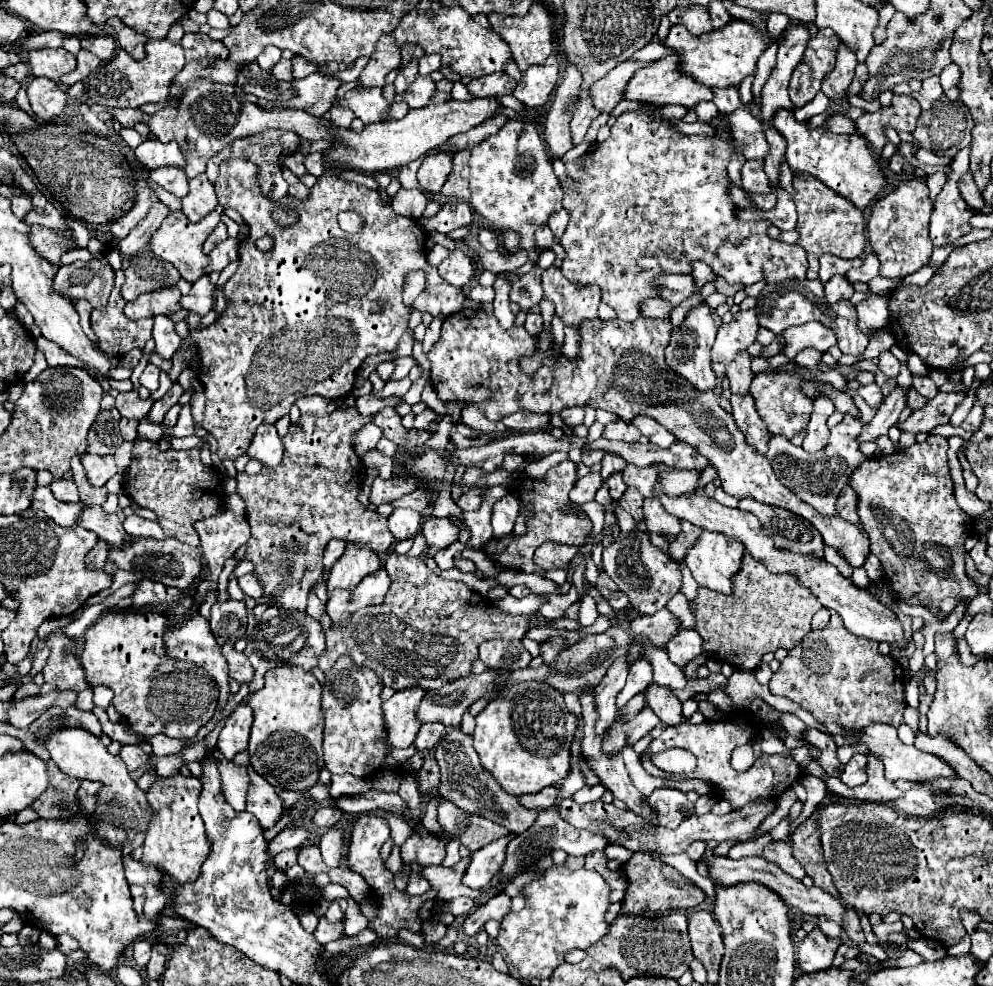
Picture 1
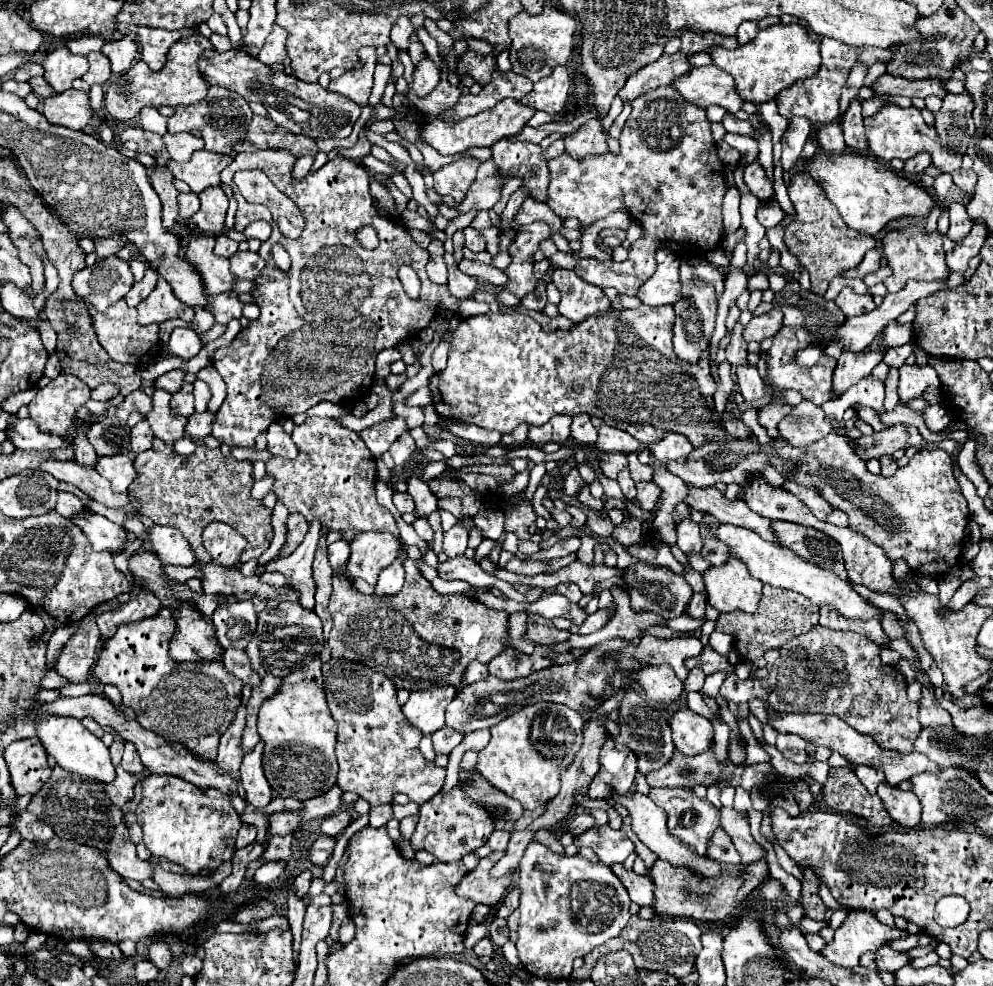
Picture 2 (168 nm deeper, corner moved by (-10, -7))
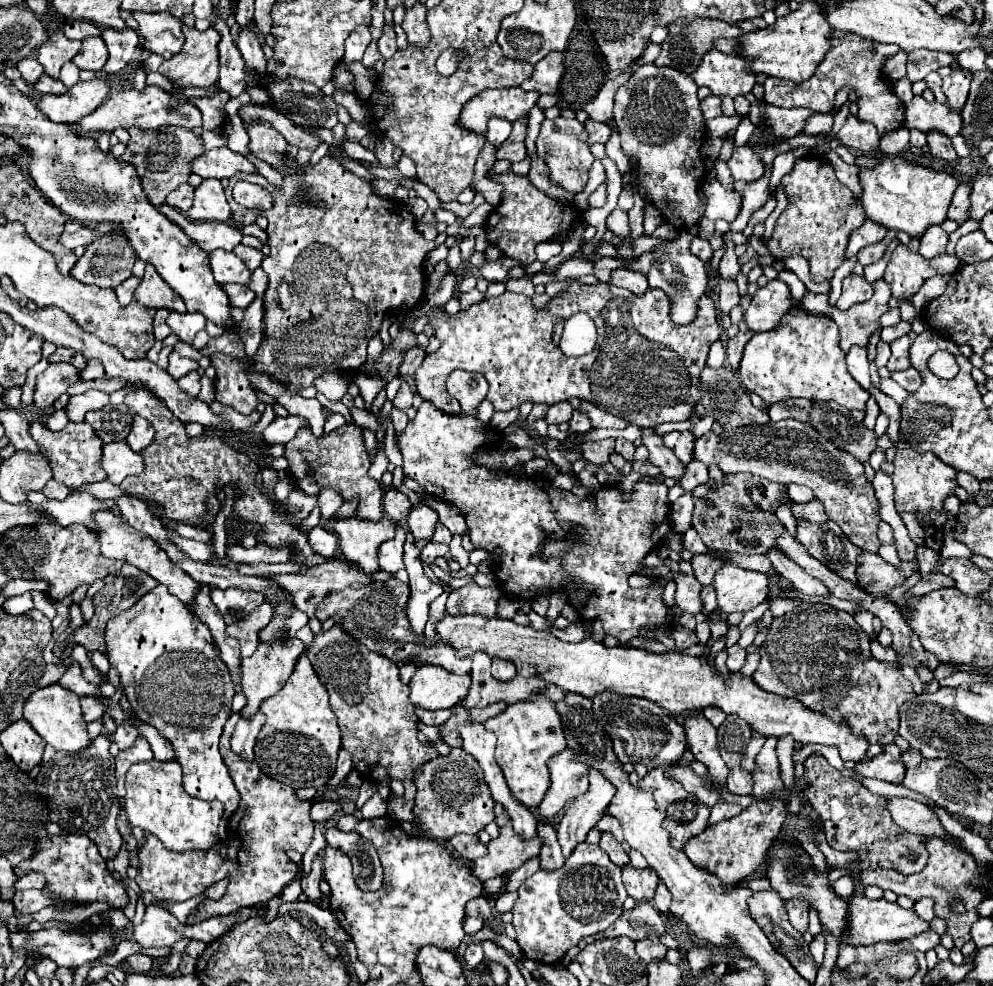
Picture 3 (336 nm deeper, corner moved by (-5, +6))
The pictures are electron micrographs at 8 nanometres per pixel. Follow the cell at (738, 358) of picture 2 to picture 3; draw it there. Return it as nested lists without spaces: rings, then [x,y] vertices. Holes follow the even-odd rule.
[[[719,277],[719,309],[723,313],[729,313],[731,307],[739,305],[739,291],[737,291],[737,283],[731,279],[723,279]]]

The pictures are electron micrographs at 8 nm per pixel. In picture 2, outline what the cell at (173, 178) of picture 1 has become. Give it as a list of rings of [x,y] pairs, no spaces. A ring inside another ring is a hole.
[[[194,192],[178,194],[178,206],[180,206],[180,216],[182,218],[190,218],[200,208],[200,200],[198,200],[198,196]]]

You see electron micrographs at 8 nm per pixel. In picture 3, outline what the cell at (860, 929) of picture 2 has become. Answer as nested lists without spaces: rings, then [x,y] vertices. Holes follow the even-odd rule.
[[[855,895],[849,899],[849,929],[847,939],[853,945],[871,945],[877,941],[899,941],[911,939],[929,929],[929,921],[917,917],[913,909],[903,909],[897,903],[889,903],[887,899],[867,899],[865,895]]]

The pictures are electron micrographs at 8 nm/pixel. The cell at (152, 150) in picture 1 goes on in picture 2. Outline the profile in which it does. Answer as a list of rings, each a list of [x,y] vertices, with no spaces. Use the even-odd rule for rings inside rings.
[[[196,150],[188,162],[168,160],[168,170],[174,178],[184,180],[194,194],[200,194],[204,188],[220,184],[220,172],[228,162],[232,162],[232,156]]]

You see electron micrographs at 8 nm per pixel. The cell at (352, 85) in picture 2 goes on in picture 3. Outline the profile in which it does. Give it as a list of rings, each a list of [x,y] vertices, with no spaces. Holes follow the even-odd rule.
[[[361,25],[357,31],[353,31],[347,41],[345,41],[345,57],[343,61],[345,63],[351,63],[351,61],[361,61],[367,45],[371,43],[371,33],[369,33],[369,27],[367,25]]]

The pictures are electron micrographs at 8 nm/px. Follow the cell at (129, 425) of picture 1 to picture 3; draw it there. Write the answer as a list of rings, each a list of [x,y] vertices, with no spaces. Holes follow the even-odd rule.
[[[135,415],[133,419],[133,427],[131,427],[131,433],[127,437],[127,443],[133,451],[143,451],[151,441],[153,441],[153,425],[149,421],[145,421],[143,417]]]

